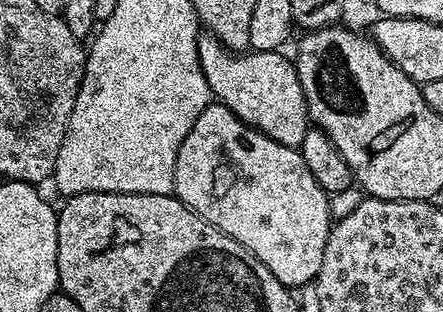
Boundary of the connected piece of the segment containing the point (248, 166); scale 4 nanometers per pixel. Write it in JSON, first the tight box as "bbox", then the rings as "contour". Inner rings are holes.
{"bbox":[174,103,334,287],"contour":[[[221,103],[210,104],[202,111],[202,115],[198,115],[198,119],[194,123],[194,127],[190,127],[186,139],[182,139],[182,147],[178,147],[178,159],[174,163],[174,196],[187,209],[196,212],[203,221],[218,227],[218,231],[230,235],[230,239],[242,243],[242,247],[246,247],[246,251],[253,253],[272,272],[274,279],[278,279],[283,285],[289,287],[311,286],[315,282],[318,271],[322,267],[322,255],[326,251],[326,239],[329,231],[332,230],[334,220],[329,205],[329,194],[324,193],[322,187],[318,187],[318,181],[314,179],[314,175],[310,175],[299,148],[283,146],[282,143],[275,142],[274,139],[243,122],[234,111],[228,110]]]}

